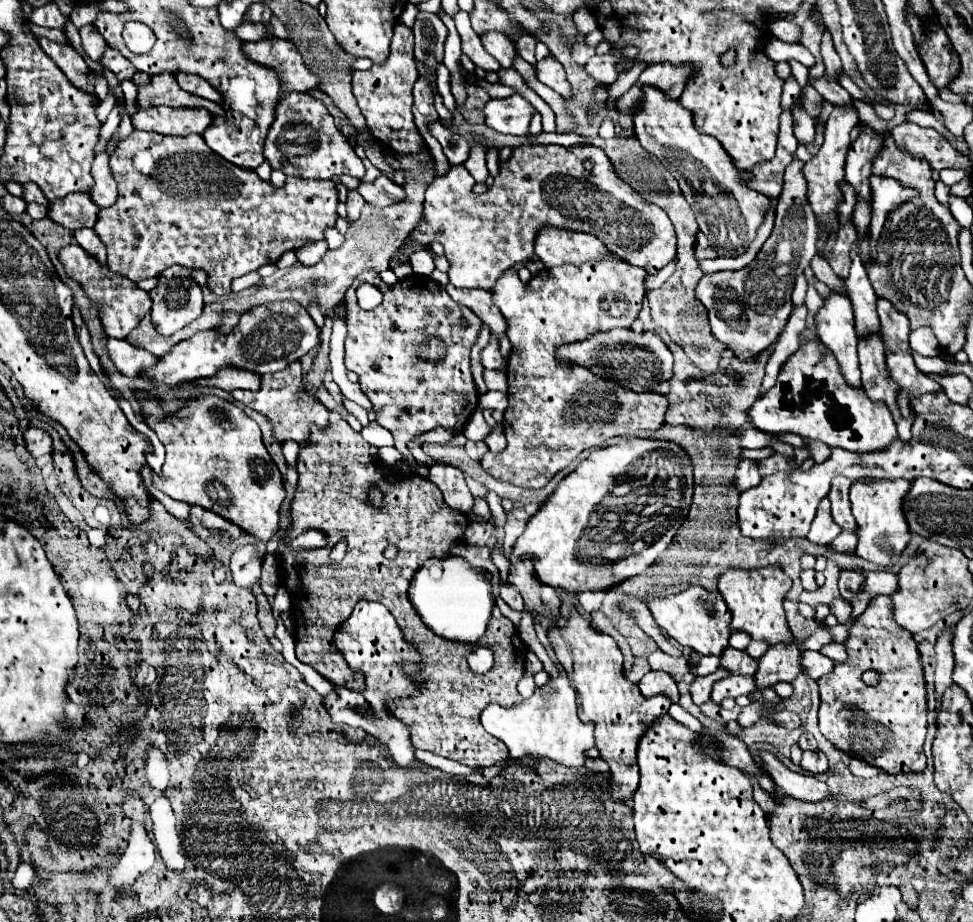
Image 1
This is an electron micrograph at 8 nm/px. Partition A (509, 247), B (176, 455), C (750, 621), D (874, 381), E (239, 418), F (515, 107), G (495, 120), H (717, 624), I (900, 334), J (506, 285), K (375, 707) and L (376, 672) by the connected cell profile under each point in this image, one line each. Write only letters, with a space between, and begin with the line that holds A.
A
B E
C
D
F G
H
I
J
K L

